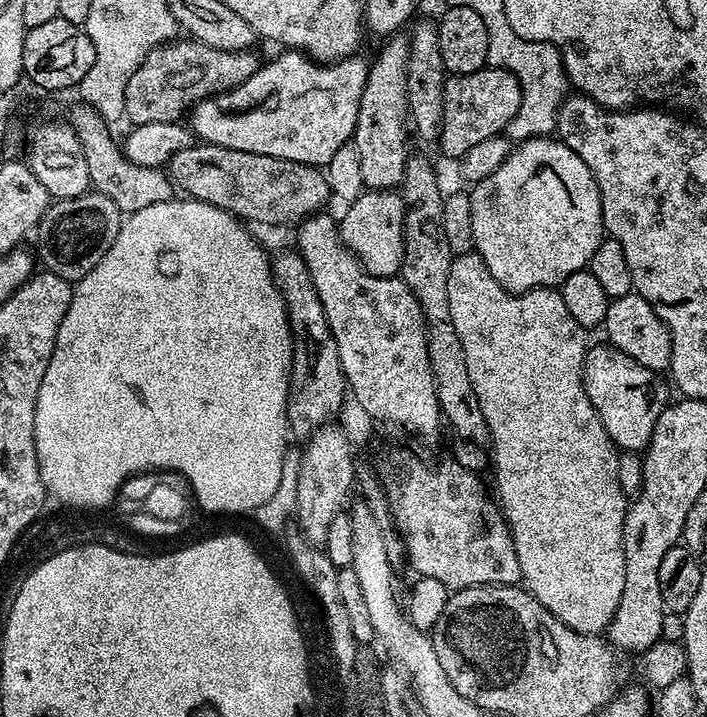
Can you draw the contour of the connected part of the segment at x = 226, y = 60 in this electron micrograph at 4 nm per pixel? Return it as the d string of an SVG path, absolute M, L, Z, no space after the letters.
M177 38L162 44L146 57L142 66L138 66L138 70L134 70L134 74L126 82L124 116L132 119L133 125L146 122L177 122L184 111L185 115L200 101L208 99L209 96L215 96L217 92L228 92L242 82L246 82L246 78L253 76L258 67L258 59L256 60L254 53L255 51L252 50L242 52L218 50L214 46L206 46L200 40L191 38Z

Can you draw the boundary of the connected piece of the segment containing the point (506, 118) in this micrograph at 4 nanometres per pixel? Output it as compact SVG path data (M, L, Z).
M485 66L474 74L449 75L444 81L444 117L438 148L448 156L463 158L478 142L501 135L518 114L520 83L504 68Z

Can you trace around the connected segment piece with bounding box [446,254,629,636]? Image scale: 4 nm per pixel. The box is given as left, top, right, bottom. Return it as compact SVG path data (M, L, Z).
M475 254L457 256L450 266L450 279L446 282L446 290L450 290L450 322L454 322L454 330L458 330L458 339L462 341L462 350L466 354L466 367L470 373L470 382L474 382L474 394L478 394L478 406L482 406L482 418L486 418L486 426L490 426L492 435L491 467L496 467L496 492L498 503L504 518L512 530L514 550L518 554L518 566L523 587L532 593L558 622L570 626L570 630L581 632L587 636L600 634L611 624L618 606L622 602L622 594L626 586L626 554L624 553L624 513L629 501L618 484L618 449L606 434L594 406L590 406L590 398L586 398L584 389L584 344L585 329L574 322L570 310L566 310L566 302L562 302L562 294L556 288L535 288L529 292L507 292L502 285L486 270L486 262Z

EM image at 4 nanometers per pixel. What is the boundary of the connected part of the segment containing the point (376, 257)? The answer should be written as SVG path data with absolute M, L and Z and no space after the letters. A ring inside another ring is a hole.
M364 190L338 220L340 240L374 276L394 276L404 257L404 198L396 190Z

